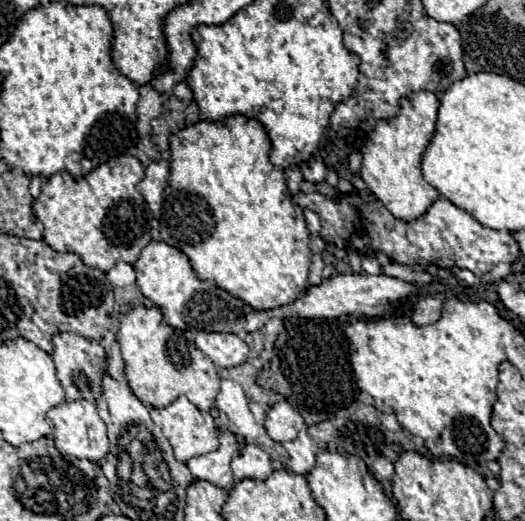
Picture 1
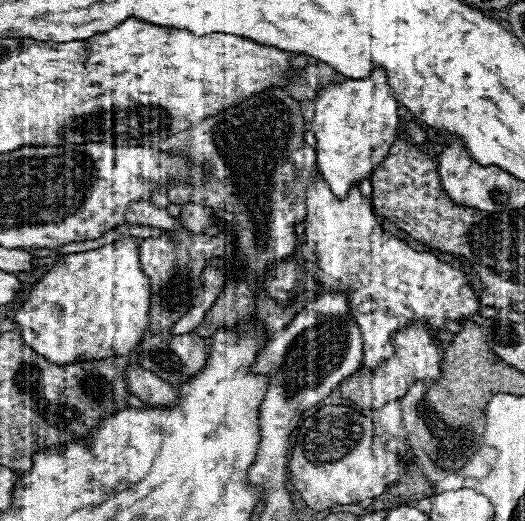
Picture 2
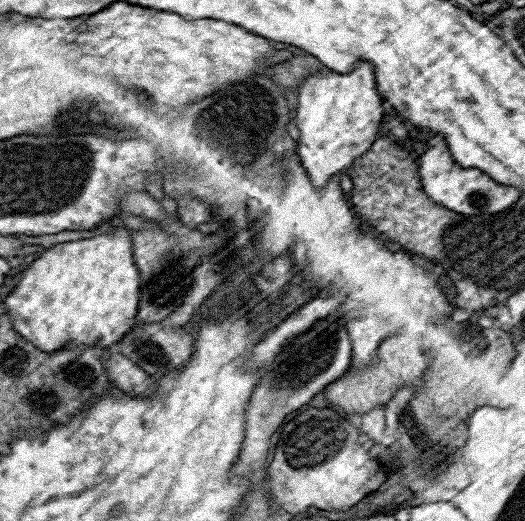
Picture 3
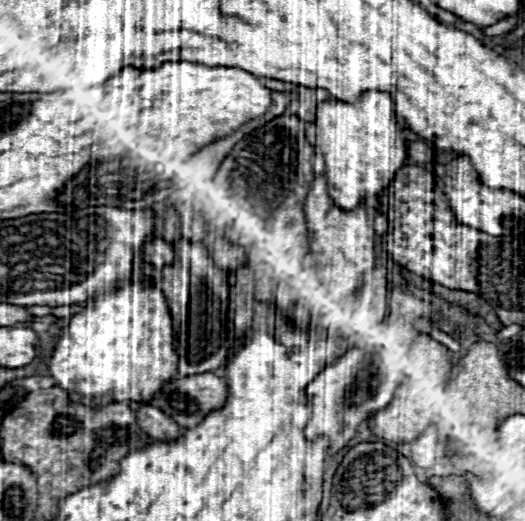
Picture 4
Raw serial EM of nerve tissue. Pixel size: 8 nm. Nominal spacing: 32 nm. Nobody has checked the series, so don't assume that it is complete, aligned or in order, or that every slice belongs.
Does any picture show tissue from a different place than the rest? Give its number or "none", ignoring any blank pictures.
1

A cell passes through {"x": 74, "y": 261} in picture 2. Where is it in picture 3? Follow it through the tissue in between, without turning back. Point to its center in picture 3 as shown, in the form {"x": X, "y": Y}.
{"x": 83, "y": 293}

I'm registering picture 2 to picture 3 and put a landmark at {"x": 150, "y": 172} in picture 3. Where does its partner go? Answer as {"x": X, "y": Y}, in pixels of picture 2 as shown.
{"x": 152, "y": 178}

